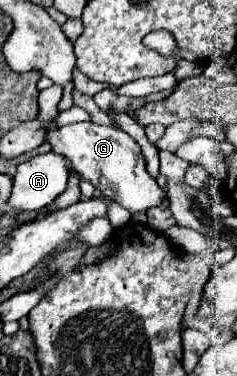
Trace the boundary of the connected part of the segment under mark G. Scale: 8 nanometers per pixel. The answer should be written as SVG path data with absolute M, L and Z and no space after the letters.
M79 122L49 132L47 142L55 154L65 156L71 162L73 170L89 180L105 198L121 204L133 216L147 214L149 208L169 202L165 190L159 188L155 178L149 176L139 144L123 130L117 130L113 126L99 126L93 122Z

